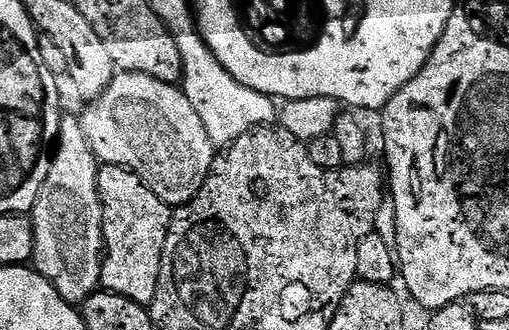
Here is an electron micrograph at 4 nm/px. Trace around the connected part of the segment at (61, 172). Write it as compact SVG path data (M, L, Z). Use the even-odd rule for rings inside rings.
M62 115L61 133L57 135L55 151L52 153L47 170L47 178L39 190L39 198L35 198L35 206L31 213L33 233L35 234L35 250L32 267L68 304L80 306L88 296L101 288L101 258L105 255L105 239L103 238L103 210L97 189L97 170L99 161L91 150L83 134L81 121L76 115Z

